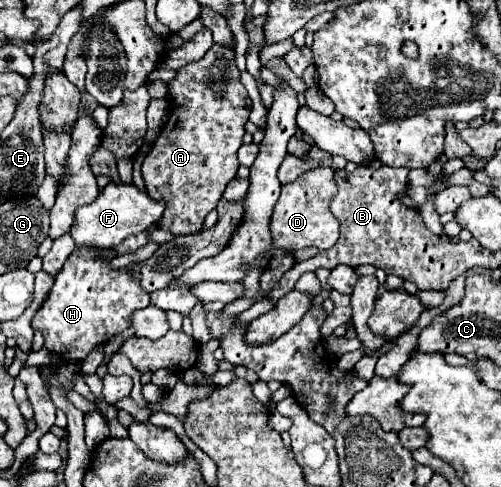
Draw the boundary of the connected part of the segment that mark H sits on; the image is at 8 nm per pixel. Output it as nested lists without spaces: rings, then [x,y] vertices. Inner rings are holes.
[[[76,248],[66,264],[62,266],[60,274],[56,276],[56,282],[42,304],[42,308],[32,318],[32,328],[40,330],[46,338],[44,348],[58,356],[60,360],[70,362],[82,362],[98,344],[108,342],[112,336],[124,332],[130,326],[130,316],[134,310],[144,308],[150,304],[150,296],[130,278],[126,270],[112,270],[108,262],[98,260],[98,248]]]

